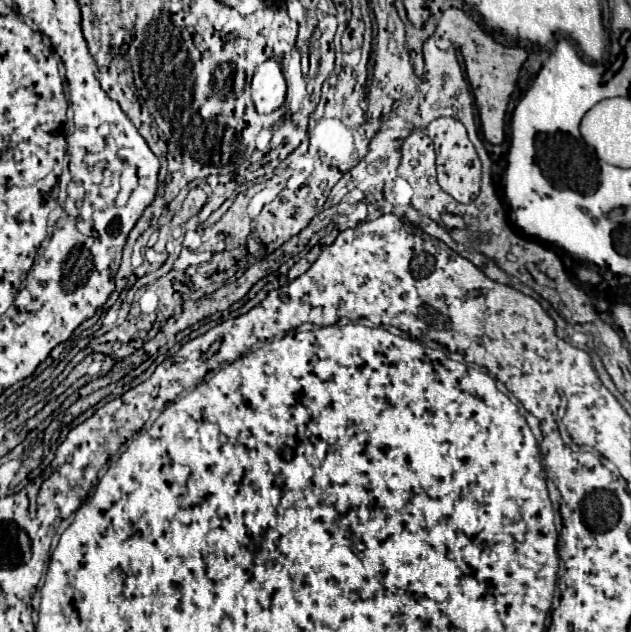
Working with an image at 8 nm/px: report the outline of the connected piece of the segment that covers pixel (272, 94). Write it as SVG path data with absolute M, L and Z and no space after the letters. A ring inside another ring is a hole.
M266 60L256 68L252 78L252 102L258 114L278 110L286 98L286 82L280 66L274 60Z

